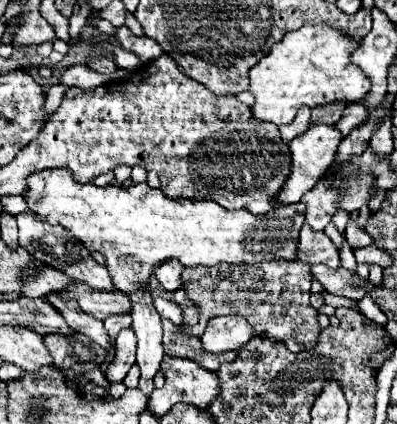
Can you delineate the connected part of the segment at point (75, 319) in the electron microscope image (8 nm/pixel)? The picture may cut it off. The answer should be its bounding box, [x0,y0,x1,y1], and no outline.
[44,293,111,352]

